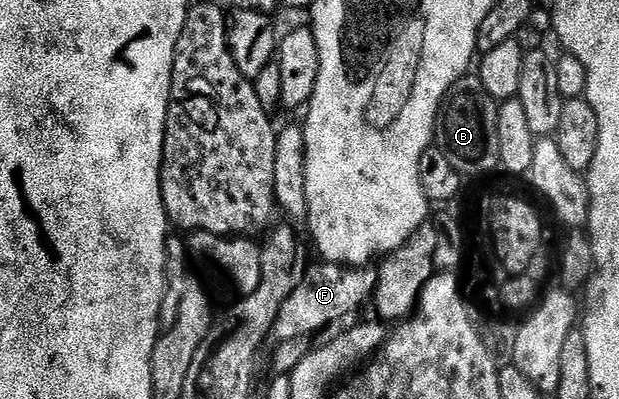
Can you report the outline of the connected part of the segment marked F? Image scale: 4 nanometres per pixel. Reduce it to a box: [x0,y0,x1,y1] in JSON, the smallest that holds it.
[273,262,377,342]

